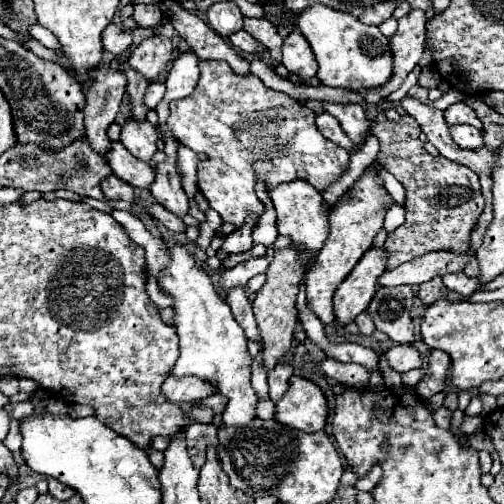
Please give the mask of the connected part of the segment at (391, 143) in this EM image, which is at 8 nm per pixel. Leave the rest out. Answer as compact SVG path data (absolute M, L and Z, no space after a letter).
M403 116L399 122L387 120L383 124L371 124L371 134L377 136L381 144L377 162L389 170L407 192L405 224L389 234L383 246L389 254L387 268L397 268L399 264L433 250L447 250L455 254L467 252L471 230L479 212L483 212L483 196L477 174L443 156L431 156L423 148L423 142L419 140L421 128L415 120L411 120L411 116Z

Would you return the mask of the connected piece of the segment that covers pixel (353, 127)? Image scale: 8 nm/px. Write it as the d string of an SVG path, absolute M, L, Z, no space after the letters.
M323 102L325 112L335 116L341 122L341 128L347 136L359 146L369 132L369 120L365 118L365 110L361 104L337 104L337 102Z

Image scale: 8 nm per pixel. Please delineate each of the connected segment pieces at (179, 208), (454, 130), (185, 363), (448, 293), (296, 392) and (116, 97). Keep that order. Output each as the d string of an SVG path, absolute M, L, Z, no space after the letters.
M163 138L163 140L167 158L155 168L157 178L151 186L151 192L159 204L163 204L175 216L183 218L189 212L189 198L183 190L181 172L177 168L177 140L175 138Z
M455 124L449 128L451 138L455 140L455 144L463 150L477 150L483 146L483 136L481 130L467 126L467 124Z
M163 240L169 254L169 266L159 274L159 288L173 298L173 322L179 334L181 356L173 368L173 376L193 374L217 386L221 396L229 398L223 412L225 426L247 426L255 416L257 394L251 388L251 354L247 352L247 338L243 328L235 322L229 304L217 294L209 274L199 268L197 260L177 240Z
M435 278L435 280L425 282L425 284L421 286L421 290L419 290L417 296L421 298L423 304L431 304L431 302L435 302L435 300L439 300L439 298L449 298L449 300L459 300L459 298L461 298L461 296L457 296L453 290L447 290L447 288L443 286L443 280L441 280L441 278Z
M291 376L289 390L275 404L275 420L303 432L323 430L327 420L327 400L311 380Z
M101 70L91 72L93 84L85 88L85 130L91 148L99 156L107 156L111 140L107 138L107 128L113 124L123 94L125 94L125 74L121 70Z

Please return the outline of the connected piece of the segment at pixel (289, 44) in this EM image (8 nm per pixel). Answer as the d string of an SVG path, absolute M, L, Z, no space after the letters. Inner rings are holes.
M291 32L285 38L283 66L301 78L313 78L317 74L317 60L313 56L313 50L299 32Z

